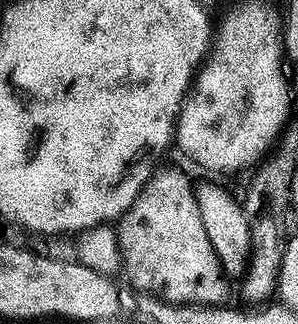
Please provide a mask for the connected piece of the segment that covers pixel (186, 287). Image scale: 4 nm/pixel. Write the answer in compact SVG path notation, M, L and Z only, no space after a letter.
M160 169L137 197L135 204L116 223L115 233L123 270L129 273L130 280L139 289L158 294L161 297L158 299L166 303L186 306L215 306L228 299L225 297L229 294L230 283L220 260L215 256L215 248L211 248L211 240L207 240L207 228L203 228L197 194L183 171Z

